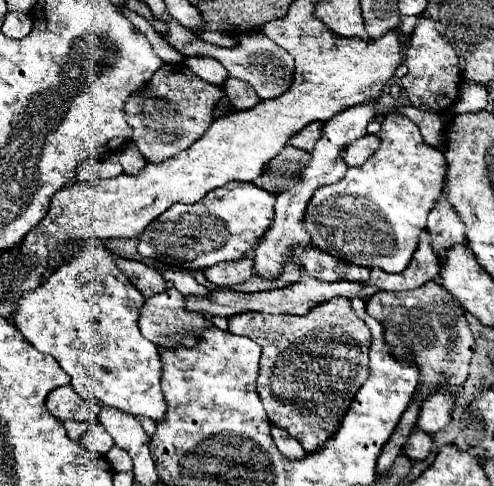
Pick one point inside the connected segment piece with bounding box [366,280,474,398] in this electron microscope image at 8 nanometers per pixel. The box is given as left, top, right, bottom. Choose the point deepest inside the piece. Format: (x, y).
(425, 326)

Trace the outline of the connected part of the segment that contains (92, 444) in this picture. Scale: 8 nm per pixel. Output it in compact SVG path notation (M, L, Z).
M98 422L98 424L88 426L88 430L84 432L84 438L82 438L82 444L96 456L106 456L108 450L114 446L114 440L112 440L112 436L108 436L106 428Z

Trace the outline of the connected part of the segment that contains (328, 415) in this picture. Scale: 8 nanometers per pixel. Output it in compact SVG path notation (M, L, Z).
M332 298L306 316L246 312L230 316L228 328L262 346L258 394L268 418L286 428L306 452L316 452L336 432L340 416L368 376L370 330L354 314L350 300Z

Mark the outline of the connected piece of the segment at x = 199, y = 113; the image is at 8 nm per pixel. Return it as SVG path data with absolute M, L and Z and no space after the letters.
M164 64L152 80L124 104L124 116L128 124L132 124L132 144L154 164L176 156L208 130L214 120L214 108L222 96L222 86L200 80L184 64Z

